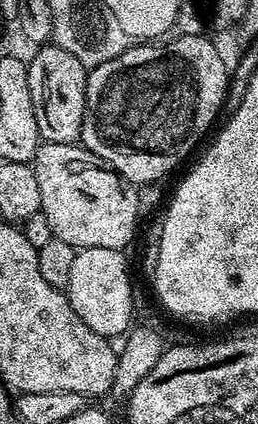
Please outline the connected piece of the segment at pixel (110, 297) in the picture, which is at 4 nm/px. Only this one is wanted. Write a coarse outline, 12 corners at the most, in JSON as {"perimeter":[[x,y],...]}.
{"perimeter":[[81,249],[66,295],[108,339],[132,328],[126,252]]}

